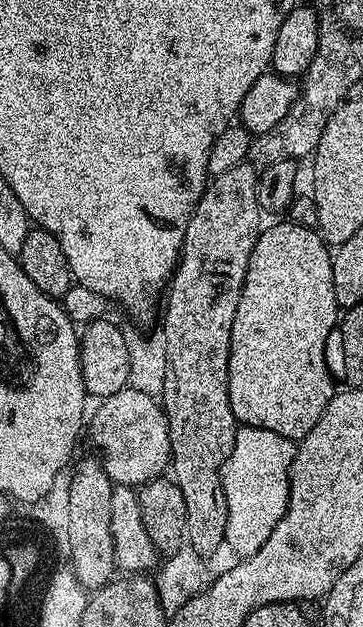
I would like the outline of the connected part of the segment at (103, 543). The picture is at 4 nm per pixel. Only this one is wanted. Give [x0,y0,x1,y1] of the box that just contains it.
[64,456,115,589]

